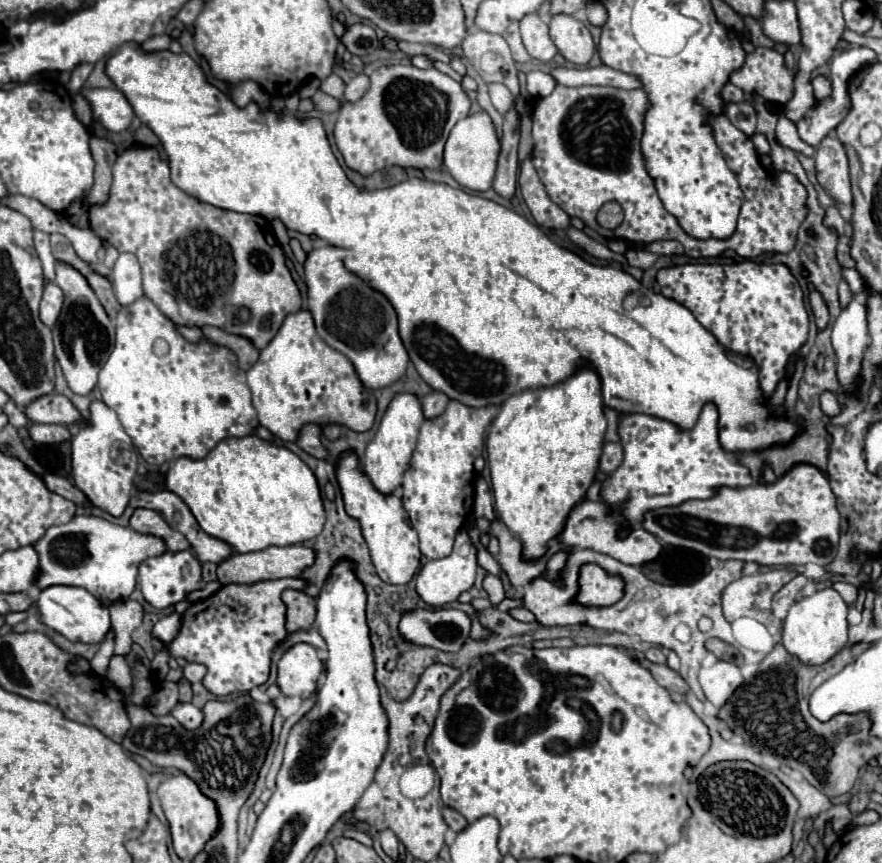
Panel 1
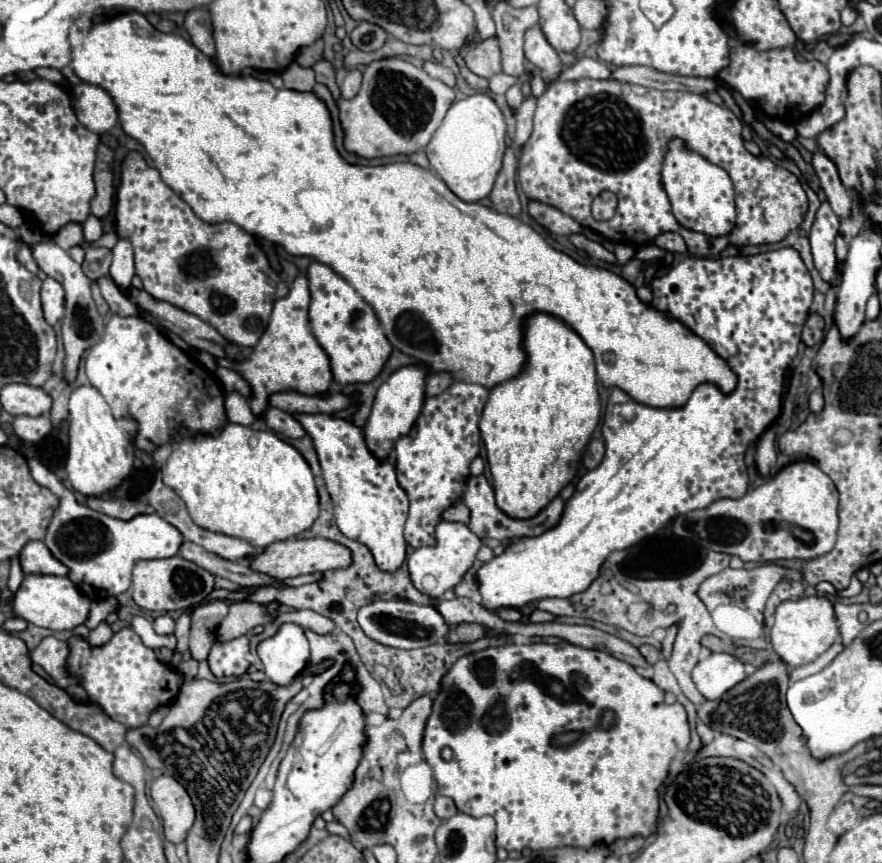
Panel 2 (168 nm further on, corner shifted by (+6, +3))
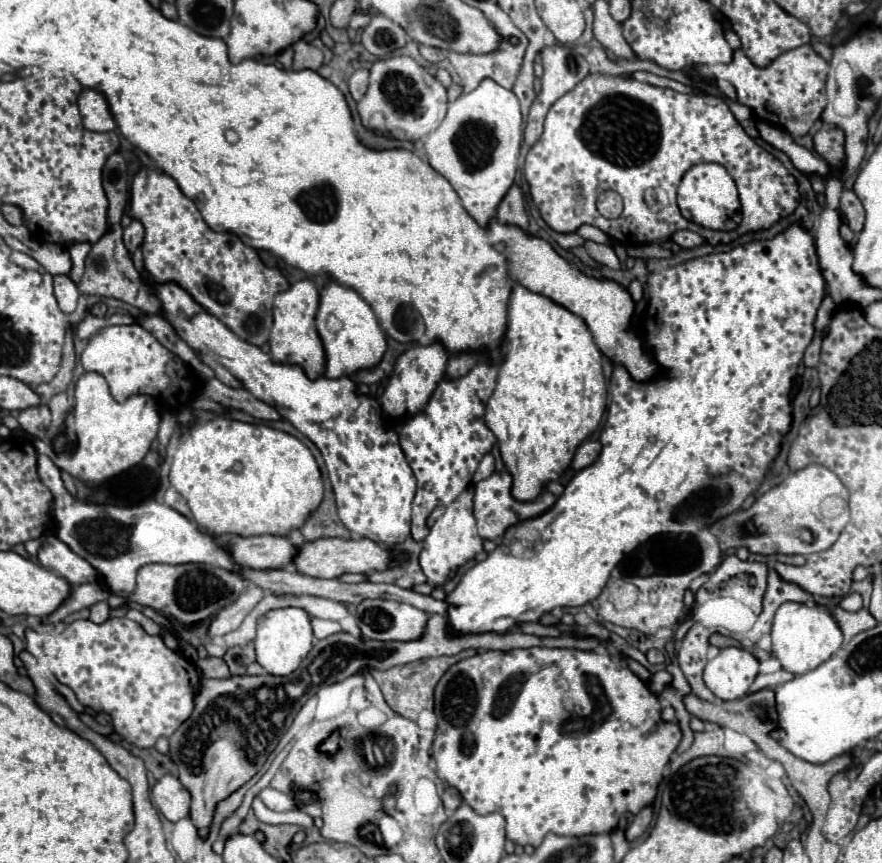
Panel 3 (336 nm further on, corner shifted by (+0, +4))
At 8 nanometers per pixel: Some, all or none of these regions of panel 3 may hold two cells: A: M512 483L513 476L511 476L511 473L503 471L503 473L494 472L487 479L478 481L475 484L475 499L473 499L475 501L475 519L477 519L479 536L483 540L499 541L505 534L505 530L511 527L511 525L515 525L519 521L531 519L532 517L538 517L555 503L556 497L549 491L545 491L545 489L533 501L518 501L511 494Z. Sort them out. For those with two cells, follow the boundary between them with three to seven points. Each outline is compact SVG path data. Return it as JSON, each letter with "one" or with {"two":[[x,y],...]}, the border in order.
{"A":"one"}

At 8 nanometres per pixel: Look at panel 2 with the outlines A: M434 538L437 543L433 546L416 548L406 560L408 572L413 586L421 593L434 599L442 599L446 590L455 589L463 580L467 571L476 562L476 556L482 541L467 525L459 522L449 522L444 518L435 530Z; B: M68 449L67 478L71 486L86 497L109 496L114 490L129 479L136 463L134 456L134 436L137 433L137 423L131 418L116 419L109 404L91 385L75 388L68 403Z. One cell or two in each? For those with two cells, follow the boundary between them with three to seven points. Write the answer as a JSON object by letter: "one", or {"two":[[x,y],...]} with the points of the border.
{"A":"one","B":"one"}

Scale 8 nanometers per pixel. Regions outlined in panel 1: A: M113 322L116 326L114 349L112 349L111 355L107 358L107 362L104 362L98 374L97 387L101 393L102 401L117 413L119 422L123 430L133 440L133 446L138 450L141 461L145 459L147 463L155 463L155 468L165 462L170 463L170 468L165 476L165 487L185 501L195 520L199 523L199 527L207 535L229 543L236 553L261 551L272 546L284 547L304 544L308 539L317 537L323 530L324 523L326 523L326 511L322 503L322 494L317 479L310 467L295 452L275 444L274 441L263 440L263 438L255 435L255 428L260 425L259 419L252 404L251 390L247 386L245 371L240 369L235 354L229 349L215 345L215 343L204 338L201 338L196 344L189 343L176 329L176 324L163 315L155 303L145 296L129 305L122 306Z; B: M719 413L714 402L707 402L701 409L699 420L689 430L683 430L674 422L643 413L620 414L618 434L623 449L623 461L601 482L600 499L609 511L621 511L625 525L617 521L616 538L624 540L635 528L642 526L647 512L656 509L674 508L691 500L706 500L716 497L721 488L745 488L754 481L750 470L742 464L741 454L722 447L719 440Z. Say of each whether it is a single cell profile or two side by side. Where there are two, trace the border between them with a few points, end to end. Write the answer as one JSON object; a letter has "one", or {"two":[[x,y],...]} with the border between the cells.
{"A":{"two":[[254,434],[228,436],[223,438],[205,456],[179,456],[170,463]]},"B":"one"}

